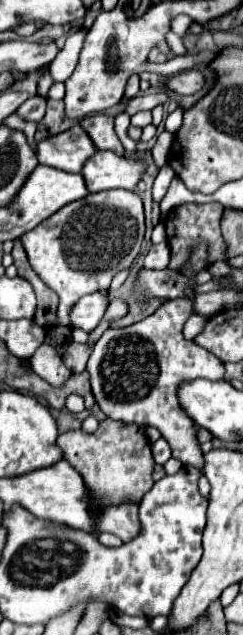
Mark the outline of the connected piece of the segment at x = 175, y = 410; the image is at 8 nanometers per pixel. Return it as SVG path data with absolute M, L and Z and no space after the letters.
M183 297L165 301L153 315L125 329L107 329L95 343L87 371L97 405L107 417L157 427L169 441L173 457L183 465L203 469L205 461L197 439L199 425L183 411L177 391L183 383L193 379L223 379L225 363L195 341L183 337L183 325L191 315L195 315L193 301Z

